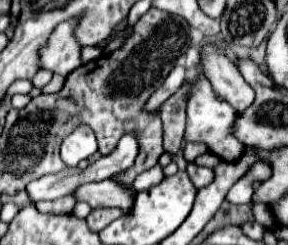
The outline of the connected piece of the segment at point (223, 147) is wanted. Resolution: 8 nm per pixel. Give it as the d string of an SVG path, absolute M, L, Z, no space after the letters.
M199 75L195 81L193 81L193 91L189 95L189 101L187 101L187 129L185 129L185 141L201 141L209 147L211 153L219 155L223 161L237 161L243 151L245 151L245 145L239 143L233 135L231 135L231 127L233 127L233 121L237 117L237 111L223 99L219 99L213 89L211 89L211 83L205 79L205 75Z

